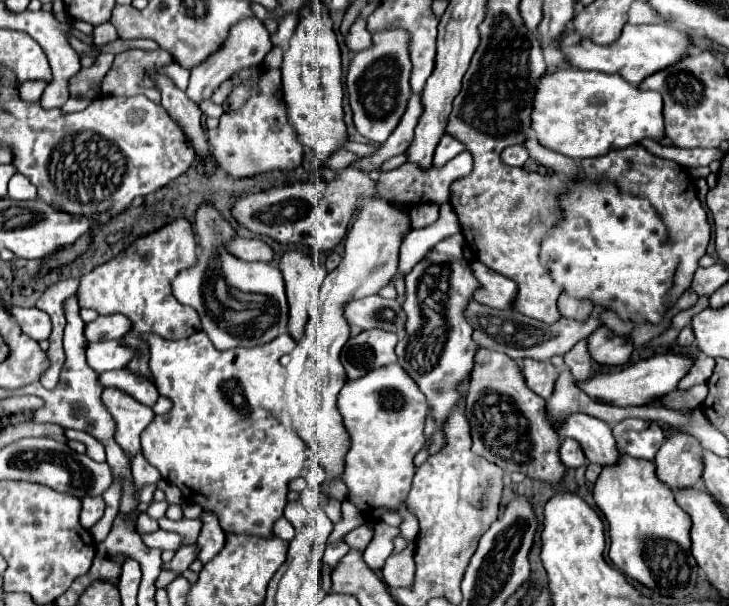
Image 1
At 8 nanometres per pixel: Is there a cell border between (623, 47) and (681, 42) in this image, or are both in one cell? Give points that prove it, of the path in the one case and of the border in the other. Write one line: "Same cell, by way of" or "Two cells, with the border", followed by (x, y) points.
Same cell, by way of (647, 50)

